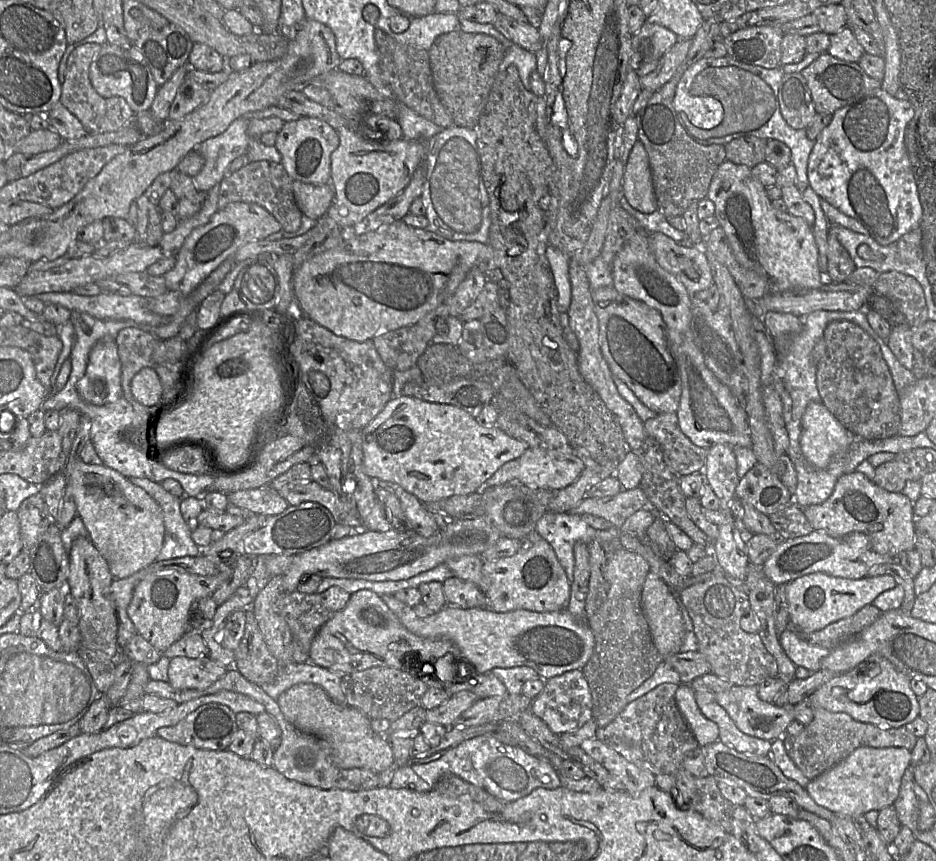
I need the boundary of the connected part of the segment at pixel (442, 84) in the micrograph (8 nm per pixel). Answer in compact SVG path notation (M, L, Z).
M461 30L439 35L428 49L434 88L457 126L476 128L506 53L494 37Z

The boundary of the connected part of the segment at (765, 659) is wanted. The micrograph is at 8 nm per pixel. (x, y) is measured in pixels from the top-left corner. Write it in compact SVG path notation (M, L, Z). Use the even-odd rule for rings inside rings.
M718 567L714 576L706 582L693 584L680 593L698 639L699 649L711 667L711 673L732 683L734 686L754 686L768 678L778 677L778 667L774 657L765 648L758 633L747 633L740 626L746 609L750 609L748 594L743 588L732 585L729 578Z

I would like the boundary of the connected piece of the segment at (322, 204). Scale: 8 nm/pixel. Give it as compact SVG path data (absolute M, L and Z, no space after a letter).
M293 181L293 193L301 212L310 219L320 219L331 206L334 190L331 184L309 184Z

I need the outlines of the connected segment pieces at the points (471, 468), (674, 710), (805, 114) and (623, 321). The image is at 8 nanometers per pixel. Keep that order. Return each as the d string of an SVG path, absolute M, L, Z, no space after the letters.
M407 396L393 397L362 431L365 473L374 481L400 485L423 504L476 492L505 463L519 458L527 447L526 443L511 437L497 425L481 425L476 417L459 407Z
M664 683L629 702L611 723L598 727L595 738L628 762L652 773L656 786L667 792L679 809L696 811L731 834L734 805L721 795L716 778L697 778L683 768L685 756L699 745L675 703L678 687Z
M801 72L785 73L778 91L781 114L794 129L806 129L817 114L811 91Z
M613 286L591 291L598 320L601 353L611 373L622 380L634 395L655 413L676 413L682 391L680 370L667 325L660 312L642 301L619 293Z

